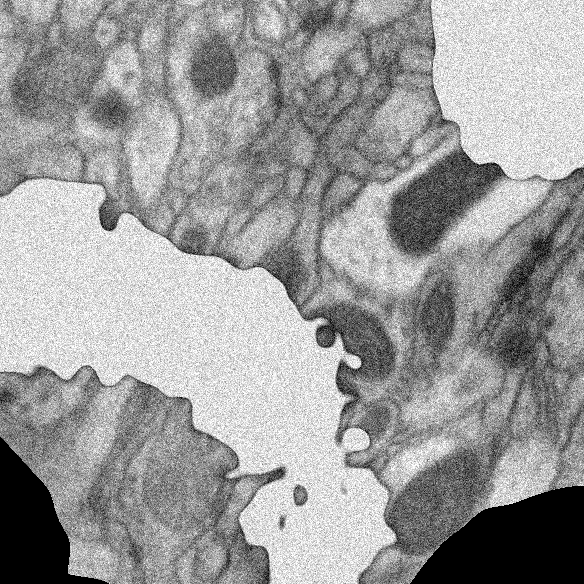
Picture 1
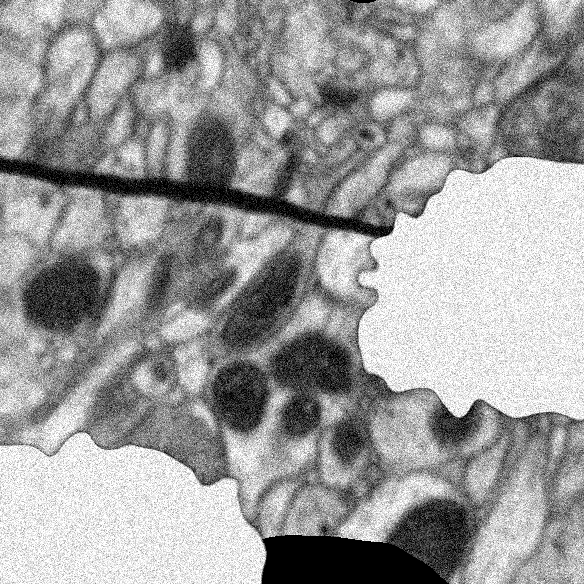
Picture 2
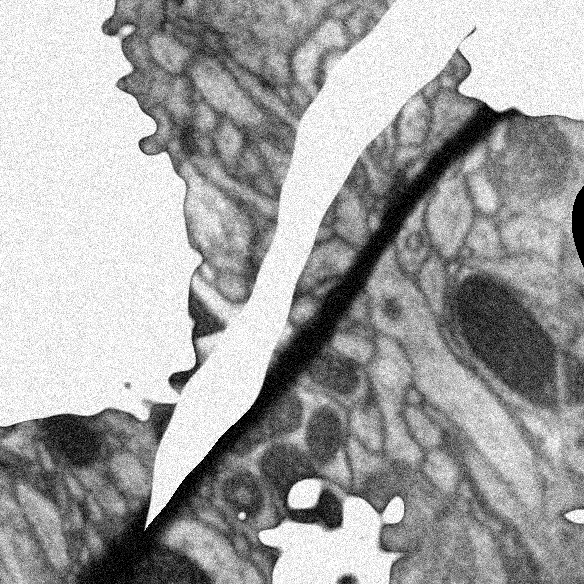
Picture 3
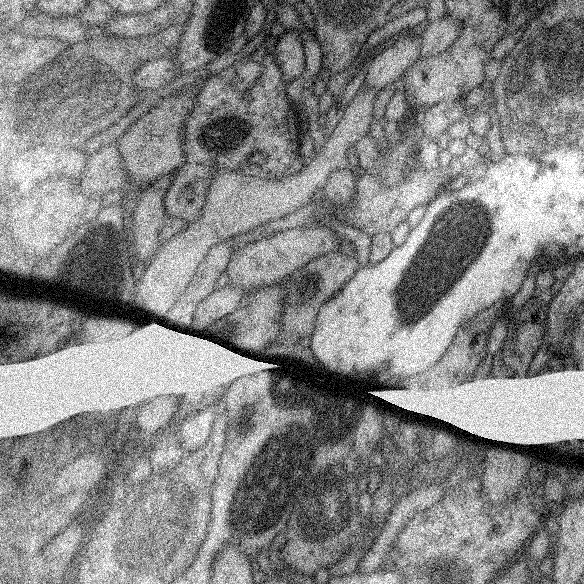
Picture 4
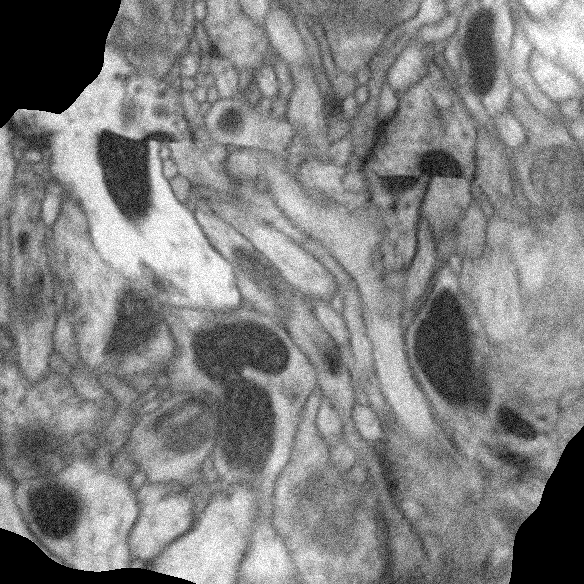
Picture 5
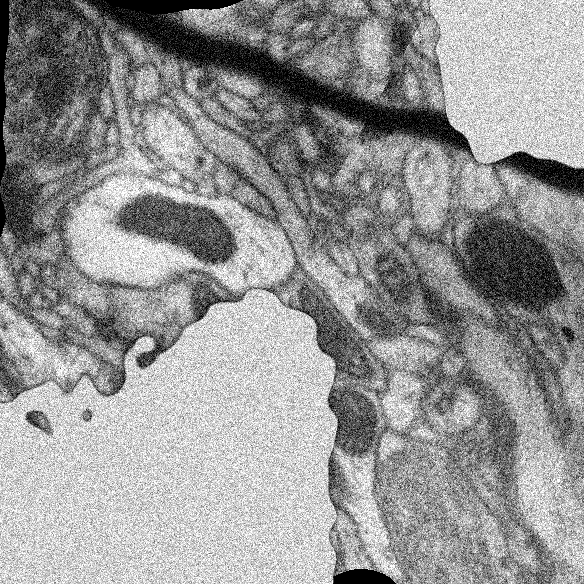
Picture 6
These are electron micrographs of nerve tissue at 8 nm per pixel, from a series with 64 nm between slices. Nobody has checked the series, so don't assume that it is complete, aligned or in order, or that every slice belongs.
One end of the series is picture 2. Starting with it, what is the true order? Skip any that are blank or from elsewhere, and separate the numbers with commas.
2, 6, 1, 3, 4, 5

